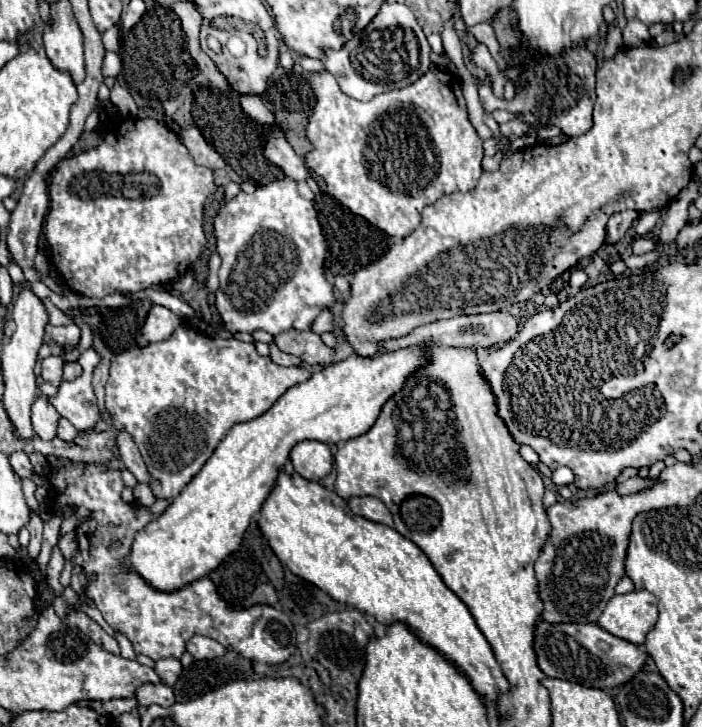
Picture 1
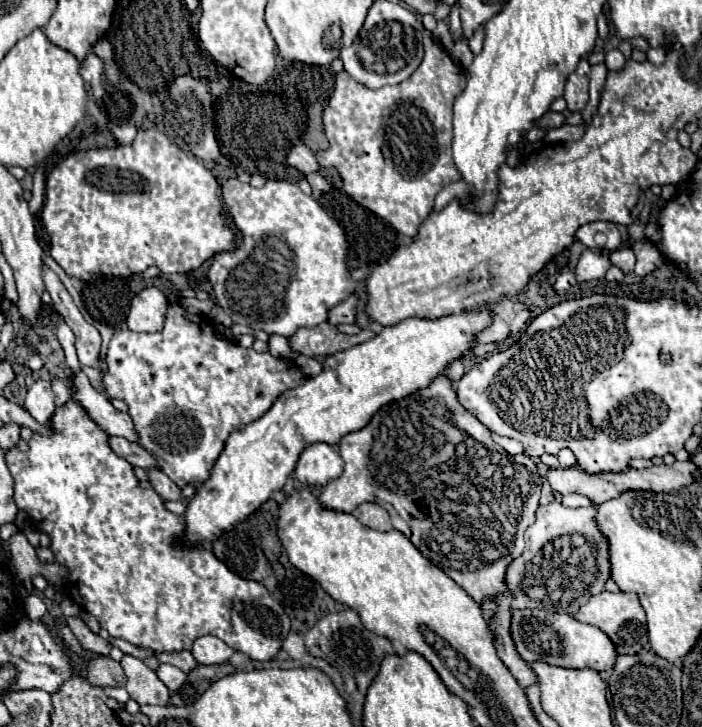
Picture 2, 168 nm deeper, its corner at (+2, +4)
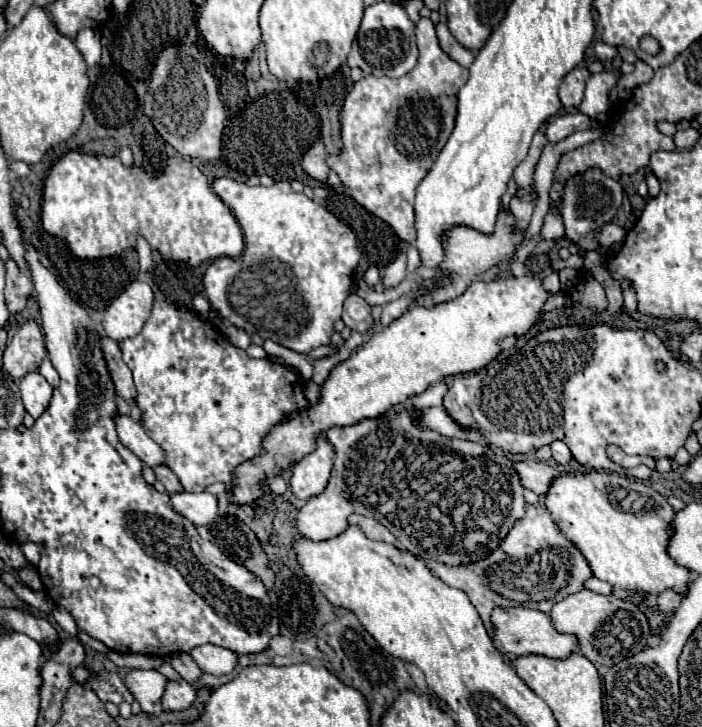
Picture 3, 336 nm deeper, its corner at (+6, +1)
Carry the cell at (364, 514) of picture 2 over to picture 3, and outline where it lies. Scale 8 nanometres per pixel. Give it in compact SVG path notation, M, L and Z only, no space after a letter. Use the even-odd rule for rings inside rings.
M350 515L348 523L350 525L358 525L374 541L384 541L384 543L396 545L396 537L376 519L370 519L370 517L364 517L364 515Z

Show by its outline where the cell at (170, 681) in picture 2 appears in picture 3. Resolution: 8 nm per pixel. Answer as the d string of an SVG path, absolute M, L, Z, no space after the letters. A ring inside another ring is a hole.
M168 681L166 691L162 695L164 711L184 711L196 699L196 689L186 681Z

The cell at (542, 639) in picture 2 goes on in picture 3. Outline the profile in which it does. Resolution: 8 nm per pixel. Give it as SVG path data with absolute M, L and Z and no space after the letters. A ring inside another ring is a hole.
M512 607L512 609L494 609L490 617L494 625L494 645L500 653L506 655L544 655L544 657L554 657L554 659L564 659L570 653L578 651L576 637L572 635L562 635L554 629L550 617L542 611L536 609L526 609L526 607Z

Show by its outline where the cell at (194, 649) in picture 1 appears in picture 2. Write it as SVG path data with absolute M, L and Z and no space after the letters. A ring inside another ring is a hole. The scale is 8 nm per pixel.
M200 636L192 644L192 656L198 664L222 664L230 660L232 652L234 650L216 636Z

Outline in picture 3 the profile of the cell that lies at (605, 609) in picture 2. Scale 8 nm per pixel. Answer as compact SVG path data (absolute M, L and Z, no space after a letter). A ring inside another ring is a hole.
M582 589L580 593L564 597L564 601L556 603L550 611L552 625L558 633L574 635L578 641L578 649L592 663L612 667L646 647L646 639L650 635L650 625L646 615L638 609L638 605L630 599L618 599L614 595L598 595L594 591Z

